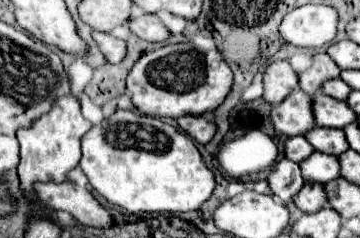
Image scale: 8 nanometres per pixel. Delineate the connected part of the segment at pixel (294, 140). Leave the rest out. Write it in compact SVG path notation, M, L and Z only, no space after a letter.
M298 135L298 137L288 137L288 141L284 143L284 153L290 161L300 163L310 153L314 153L314 147L310 147L310 143L306 143L306 139L302 135Z

